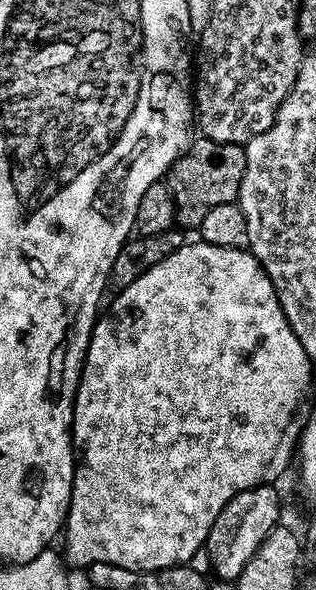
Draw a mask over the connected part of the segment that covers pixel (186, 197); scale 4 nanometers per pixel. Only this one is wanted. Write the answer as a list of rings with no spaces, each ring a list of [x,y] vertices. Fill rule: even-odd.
[[[205,137],[199,143],[191,142],[181,152],[170,170],[164,176],[166,188],[174,198],[174,217],[177,226],[182,229],[197,229],[204,216],[216,205],[233,203],[240,193],[240,185],[246,168],[246,153],[239,144],[217,143]]]

